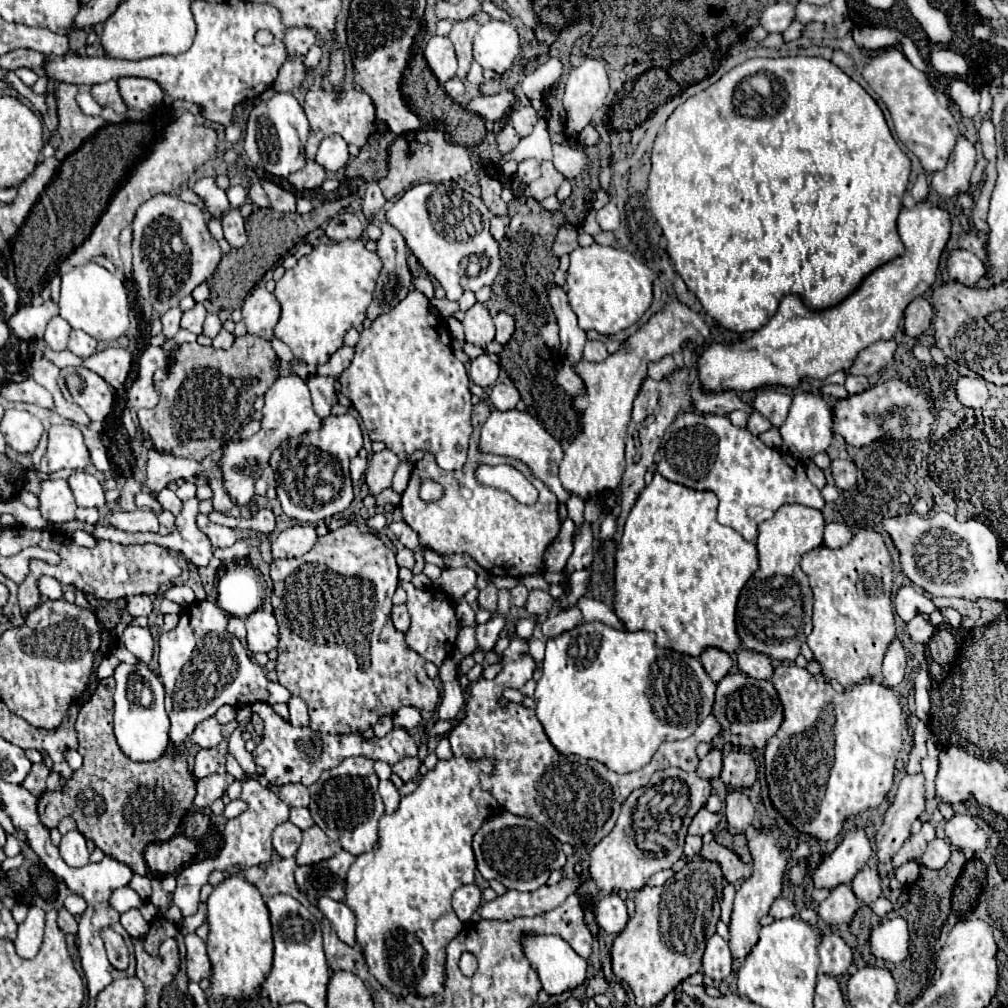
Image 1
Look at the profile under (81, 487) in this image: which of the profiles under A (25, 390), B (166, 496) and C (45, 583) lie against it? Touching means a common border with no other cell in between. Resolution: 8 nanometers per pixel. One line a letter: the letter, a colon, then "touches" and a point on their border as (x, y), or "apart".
A: apart
B: apart
C: apart

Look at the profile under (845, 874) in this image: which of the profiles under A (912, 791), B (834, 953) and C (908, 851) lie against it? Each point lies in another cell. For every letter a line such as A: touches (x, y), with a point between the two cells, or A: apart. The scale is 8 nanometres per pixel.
A: touches (872, 848)
B: apart
C: apart

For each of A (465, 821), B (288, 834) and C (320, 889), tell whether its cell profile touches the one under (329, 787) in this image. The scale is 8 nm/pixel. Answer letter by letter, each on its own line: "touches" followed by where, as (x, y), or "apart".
A: touches (377, 837)
B: apart
C: touches (349, 852)

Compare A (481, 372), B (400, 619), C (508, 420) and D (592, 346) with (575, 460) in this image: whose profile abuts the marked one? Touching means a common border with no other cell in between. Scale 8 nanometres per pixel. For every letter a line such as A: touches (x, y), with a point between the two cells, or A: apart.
A: apart
B: apart
C: touches (558, 476)
D: touches (593, 361)

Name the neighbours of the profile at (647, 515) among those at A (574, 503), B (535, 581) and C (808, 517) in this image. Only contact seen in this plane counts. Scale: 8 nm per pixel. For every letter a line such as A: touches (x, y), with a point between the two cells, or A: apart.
A: apart
B: apart
C: touches (739, 593)

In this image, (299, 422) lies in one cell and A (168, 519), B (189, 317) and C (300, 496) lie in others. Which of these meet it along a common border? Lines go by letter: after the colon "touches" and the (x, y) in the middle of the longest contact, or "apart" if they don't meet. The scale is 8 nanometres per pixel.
A: apart
B: apart
C: touches (295, 437)

